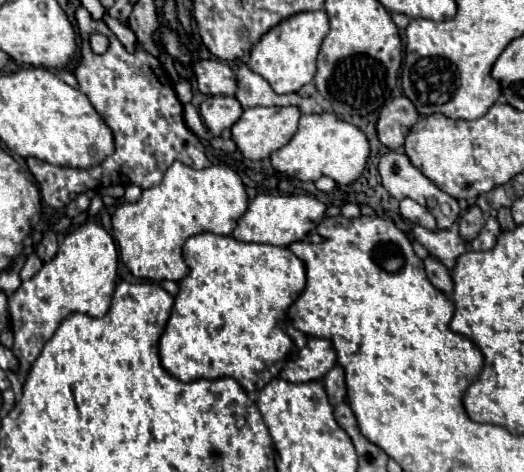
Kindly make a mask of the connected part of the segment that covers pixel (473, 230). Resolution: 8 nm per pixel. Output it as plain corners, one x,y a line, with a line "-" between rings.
472,205
464,213
464,217
460,219
460,237
464,241
472,241
480,233
482,227
484,227
484,215
482,215
482,211
476,205

